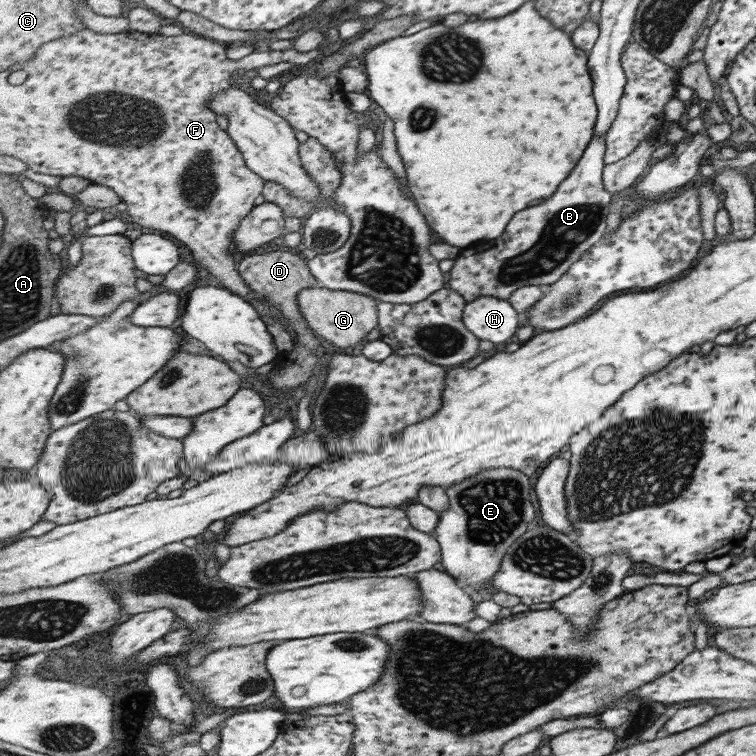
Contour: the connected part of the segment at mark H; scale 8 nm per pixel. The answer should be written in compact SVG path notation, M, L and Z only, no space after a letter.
M483 296L468 303L463 322L480 338L494 344L508 343L519 330L519 312L507 299Z

